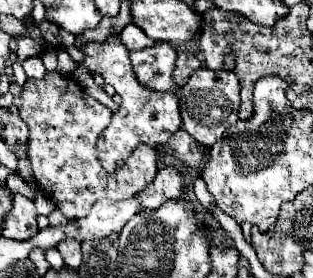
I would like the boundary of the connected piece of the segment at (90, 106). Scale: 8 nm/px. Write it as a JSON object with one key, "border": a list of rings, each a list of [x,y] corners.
{"border":[[[46,72],[46,76],[42,80],[28,80],[22,88],[24,90],[20,94],[20,118],[26,122],[26,126],[30,130],[28,158],[32,162],[34,180],[40,186],[40,190],[56,204],[56,208],[66,218],[70,218],[70,220],[84,218],[90,212],[92,204],[98,200],[126,200],[126,198],[138,194],[140,190],[144,190],[154,180],[154,174],[158,170],[158,166],[156,166],[158,150],[148,144],[146,146],[140,144],[116,174],[108,174],[98,164],[96,154],[94,154],[94,142],[96,142],[98,134],[110,122],[112,112],[104,104],[100,104],[98,100],[88,96],[76,82],[72,82],[66,76],[60,76],[58,72]]]}

